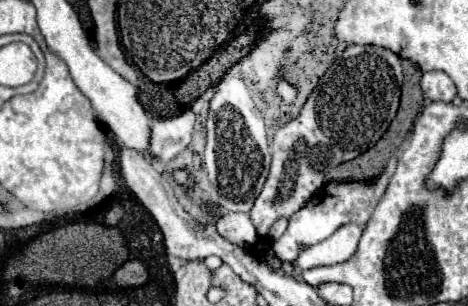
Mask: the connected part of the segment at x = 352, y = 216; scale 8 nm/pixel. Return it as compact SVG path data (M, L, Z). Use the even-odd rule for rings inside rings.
M386 172L380 174L376 180L372 182L330 182L326 186L320 188L320 192L314 196L312 202L308 202L300 212L296 212L296 216L292 216L288 220L288 228L284 232L282 238L272 242L272 250L274 254L282 260L282 262L294 262L296 256L300 254L300 248L304 244L318 244L322 240L326 240L328 236L332 236L342 224L348 222L356 222L360 226L366 226L366 222L370 220L376 204L380 202L380 198L384 196L388 186L388 176Z

